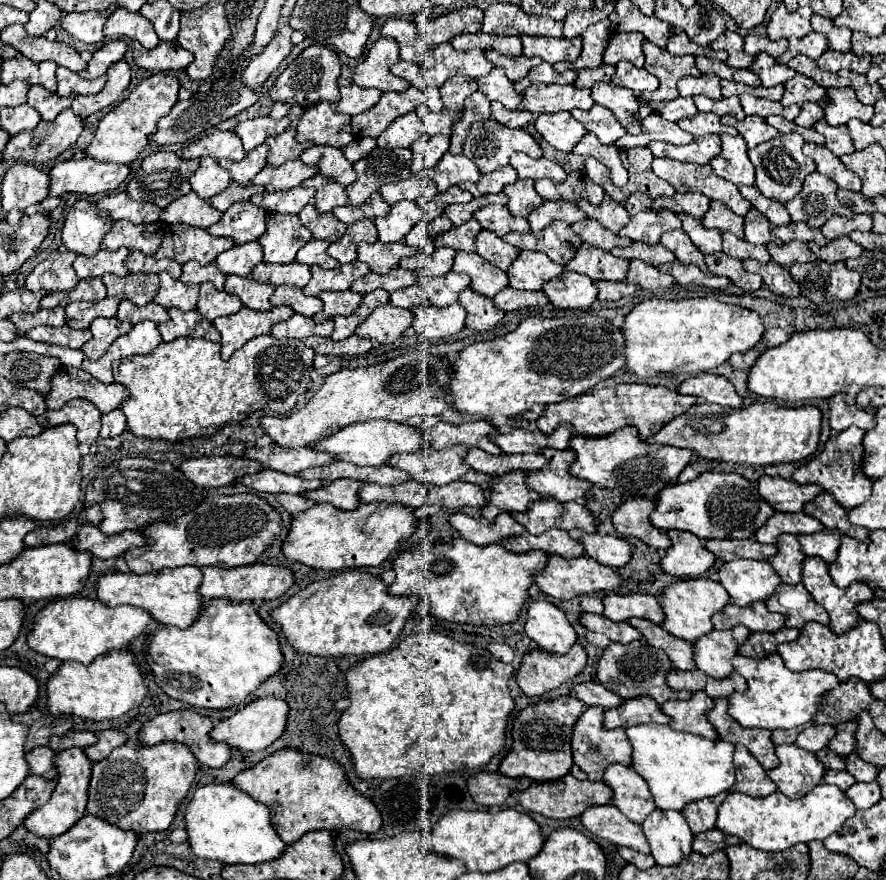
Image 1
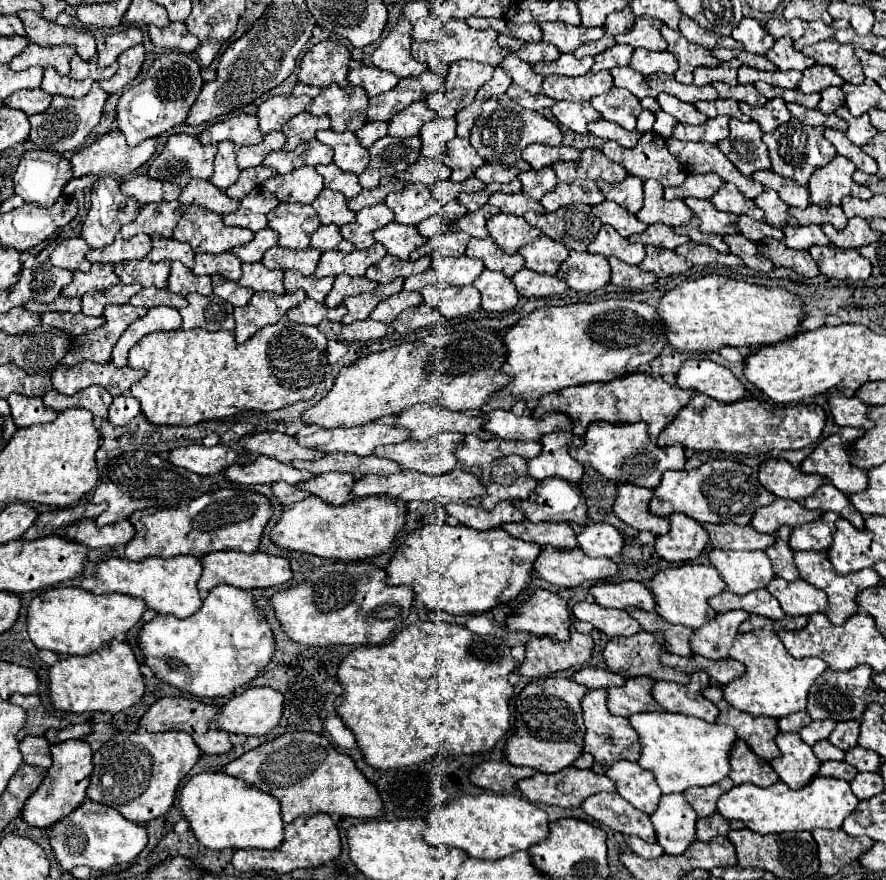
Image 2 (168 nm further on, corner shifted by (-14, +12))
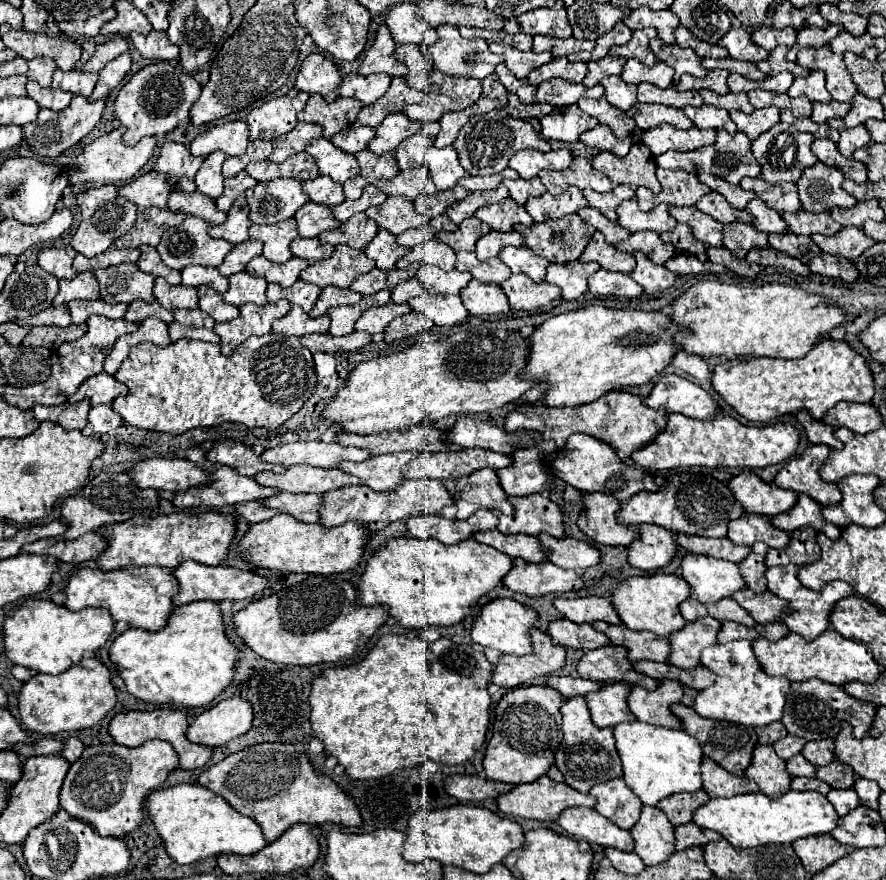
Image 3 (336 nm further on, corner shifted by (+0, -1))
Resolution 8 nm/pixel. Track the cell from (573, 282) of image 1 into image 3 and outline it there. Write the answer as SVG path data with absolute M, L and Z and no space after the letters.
M568 262L568 264L548 264L546 282L556 284L562 290L564 300L576 300L582 296L588 286L588 278L598 270L600 266L596 262L584 264L584 262Z

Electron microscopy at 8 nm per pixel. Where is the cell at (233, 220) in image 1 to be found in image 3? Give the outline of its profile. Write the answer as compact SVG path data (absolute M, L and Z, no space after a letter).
M240 196L232 208L228 210L228 218L224 224L220 226L212 226L210 228L210 236L214 238L222 238L228 240L232 244L240 244L248 240L248 228L250 228L252 220L250 220L250 208L246 204L246 198Z

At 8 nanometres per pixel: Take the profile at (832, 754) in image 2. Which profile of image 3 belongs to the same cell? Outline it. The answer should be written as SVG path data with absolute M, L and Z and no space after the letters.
M796 754L792 760L788 760L788 772L792 776L814 776L816 766L812 762L808 762L802 754Z

